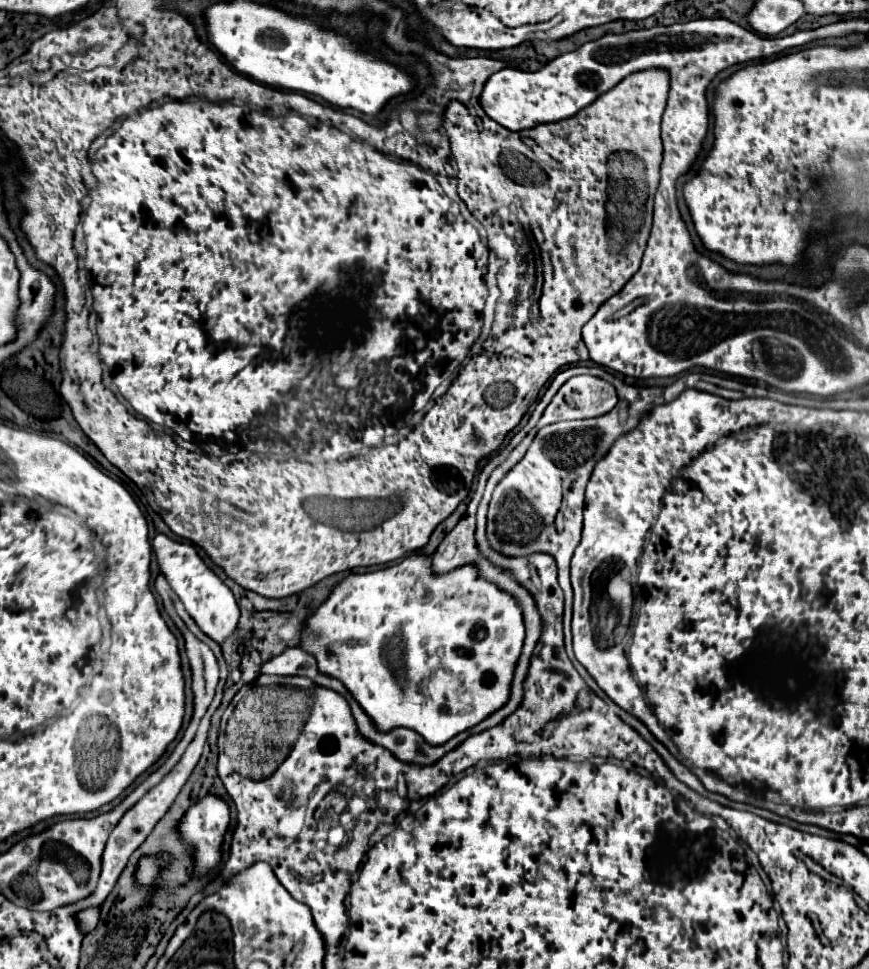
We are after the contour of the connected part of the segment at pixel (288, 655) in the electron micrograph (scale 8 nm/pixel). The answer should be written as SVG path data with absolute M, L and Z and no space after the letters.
M287 648L283 654L271 658L267 664L263 664L261 674L303 674L311 680L321 676L315 656L303 652L301 648Z

